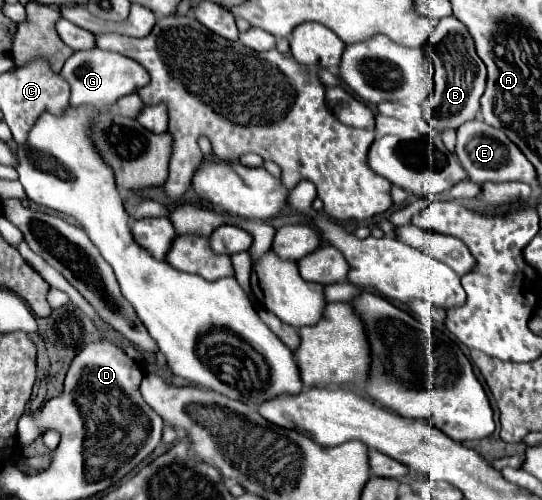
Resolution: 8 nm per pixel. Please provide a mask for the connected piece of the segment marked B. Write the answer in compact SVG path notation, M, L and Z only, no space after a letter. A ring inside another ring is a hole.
M454 16L438 20L426 44L426 58L434 70L434 90L422 106L428 124L434 130L444 132L446 128L458 128L460 124L474 120L480 112L480 96L484 94L486 66L476 56L474 42L466 26Z

